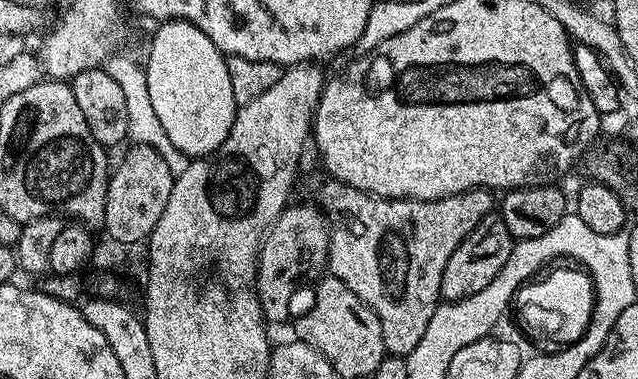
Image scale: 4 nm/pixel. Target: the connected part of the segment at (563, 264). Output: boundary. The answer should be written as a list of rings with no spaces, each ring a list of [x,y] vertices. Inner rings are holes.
[[[556,250],[538,264],[538,270],[522,278],[506,298],[506,304],[532,328],[548,330],[562,344],[574,338],[578,344],[588,336],[600,304],[600,290],[594,270],[588,262],[568,250]]]

